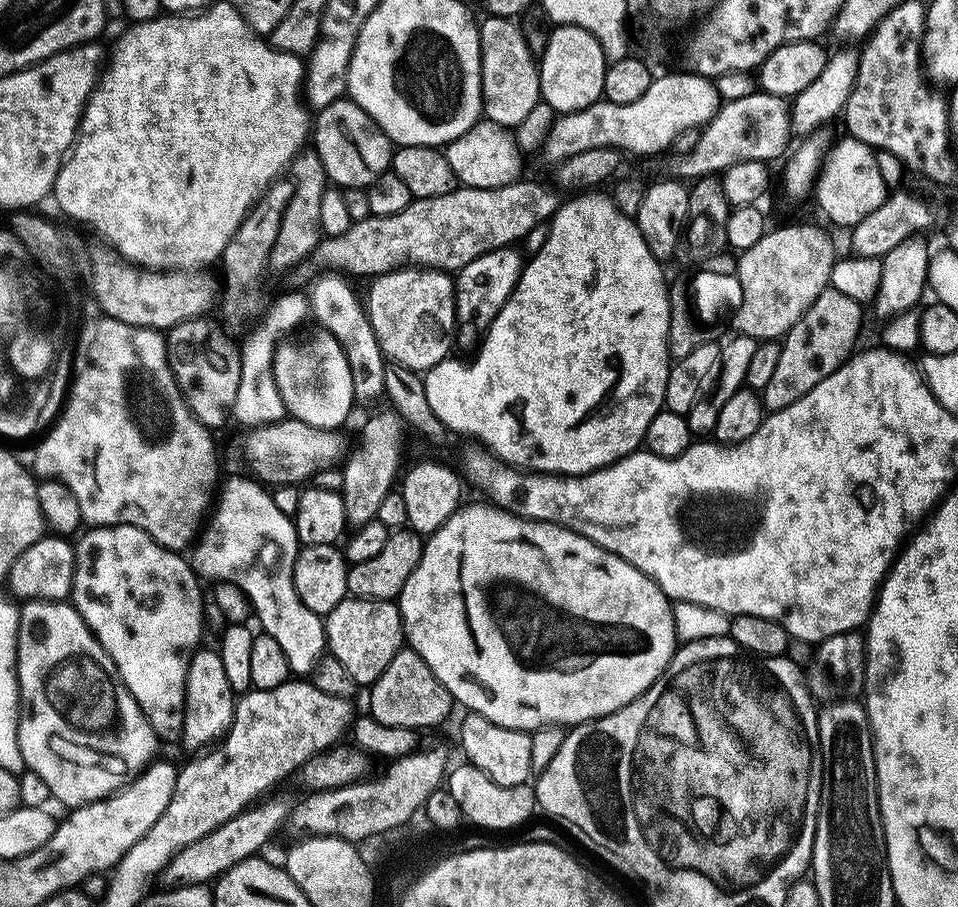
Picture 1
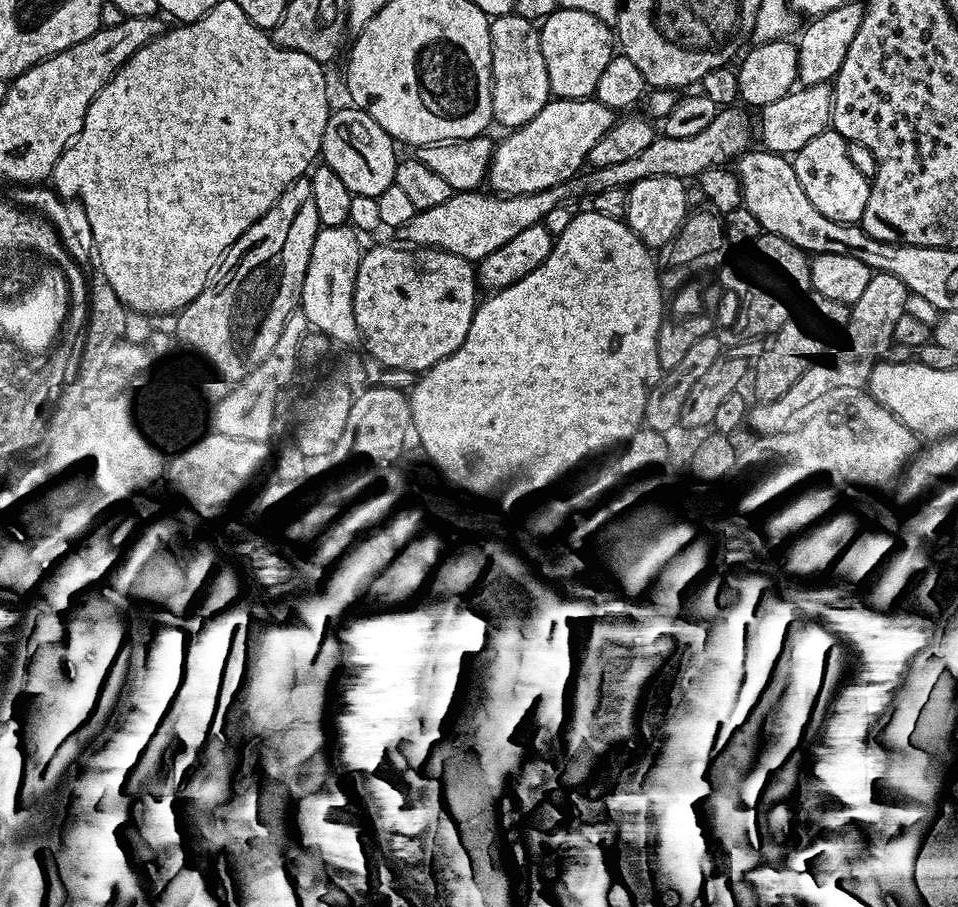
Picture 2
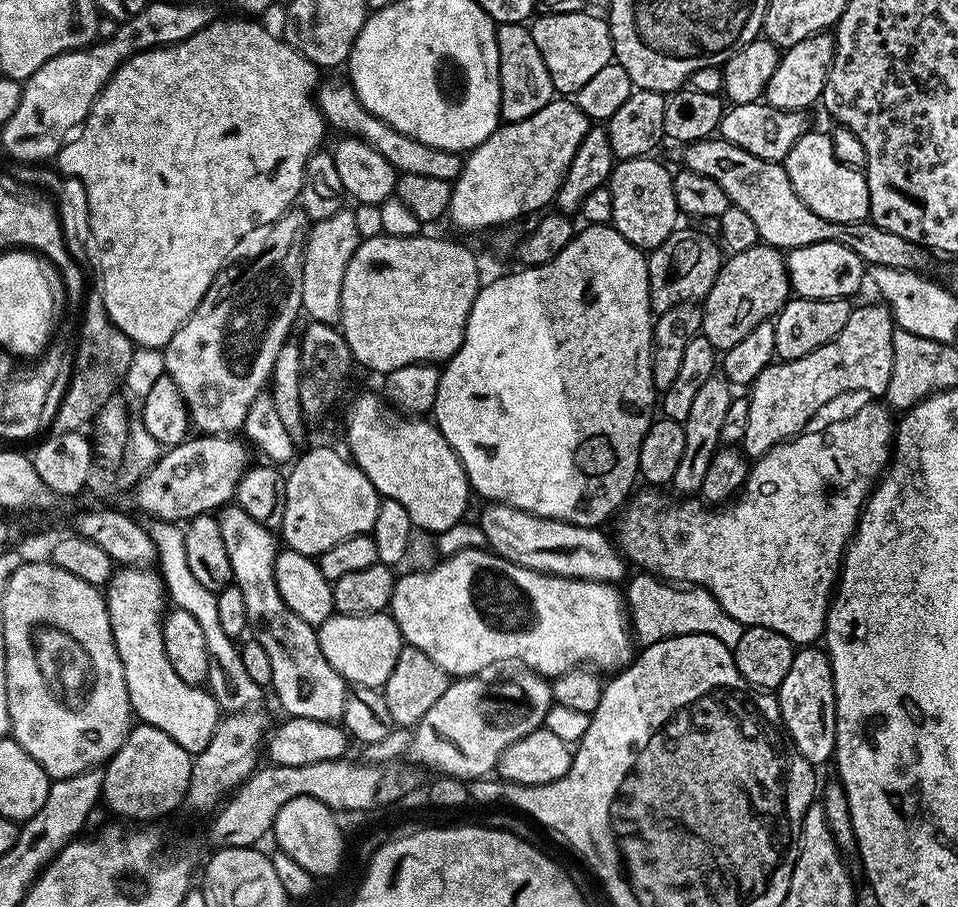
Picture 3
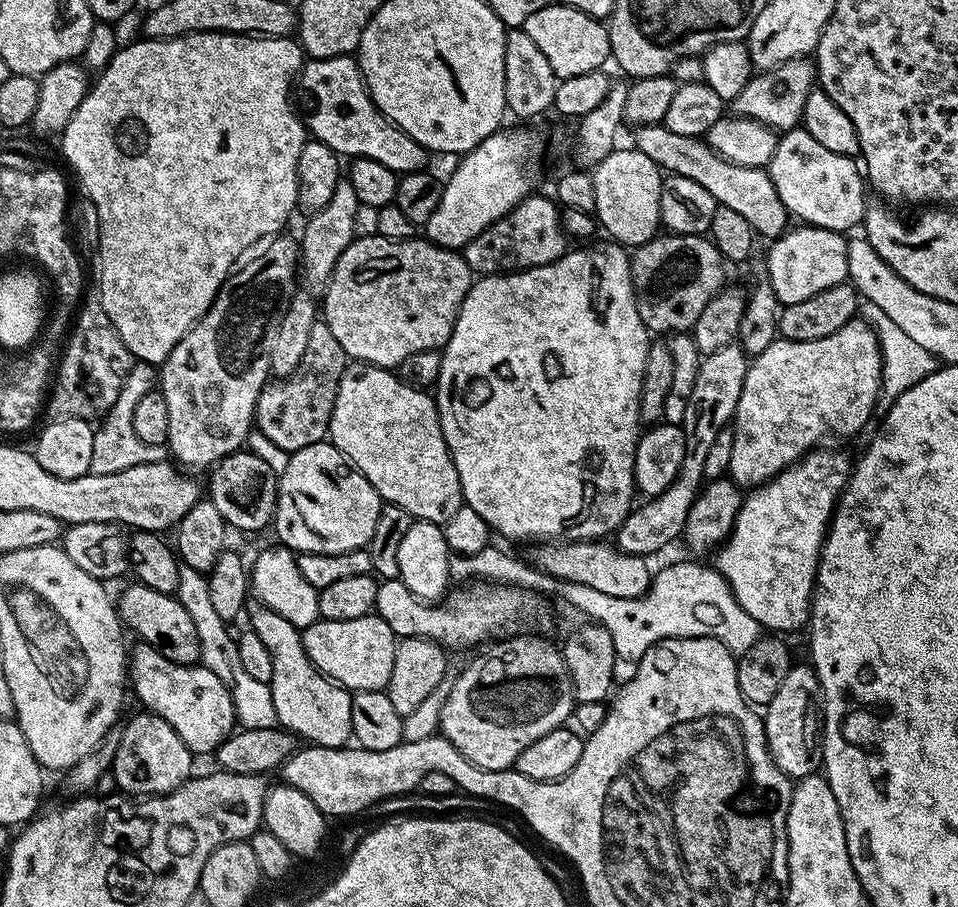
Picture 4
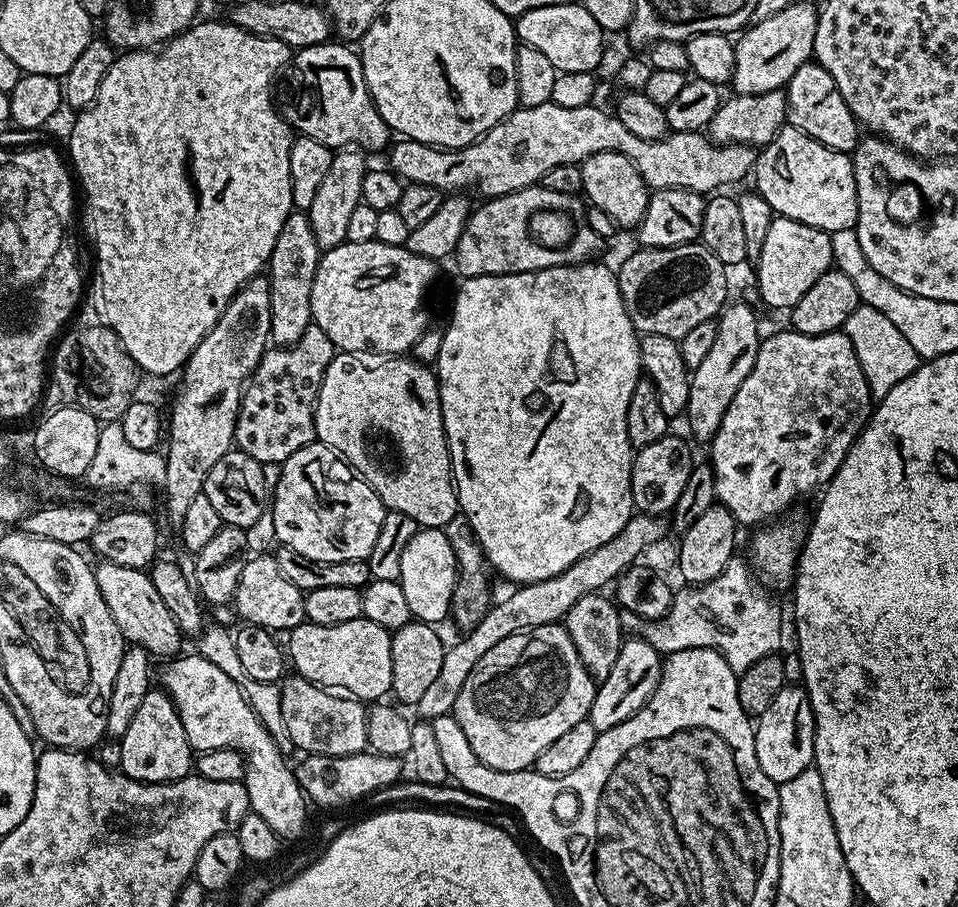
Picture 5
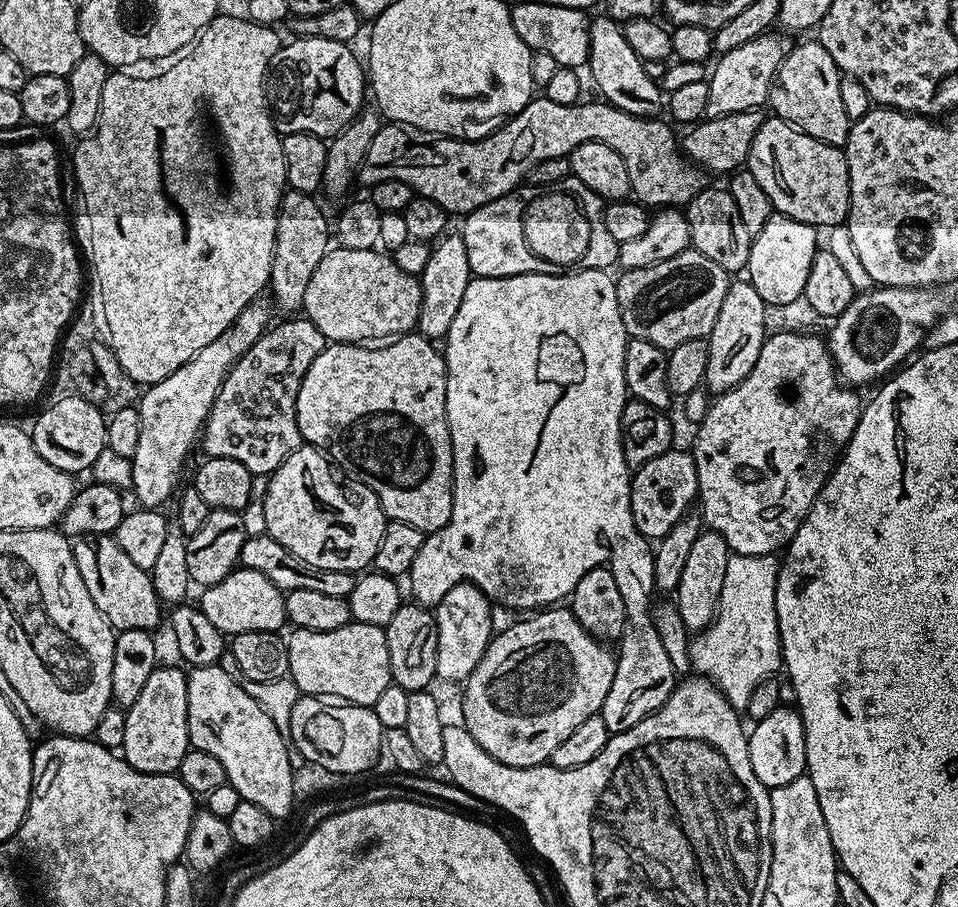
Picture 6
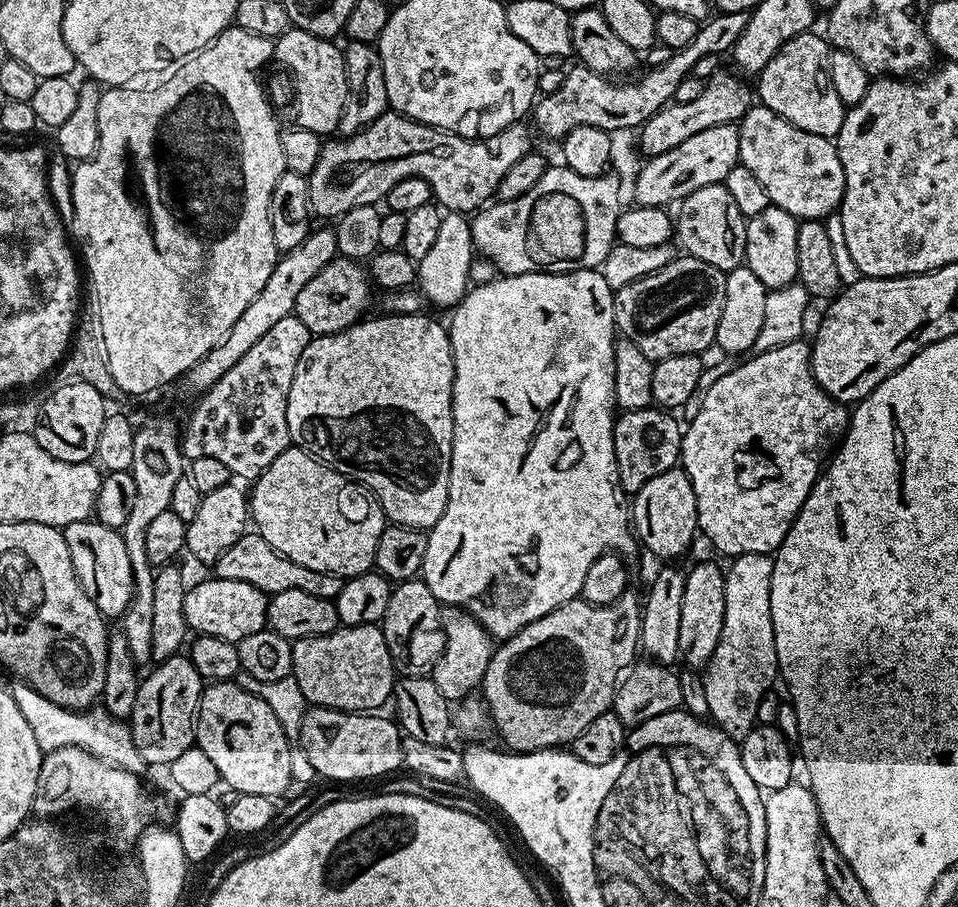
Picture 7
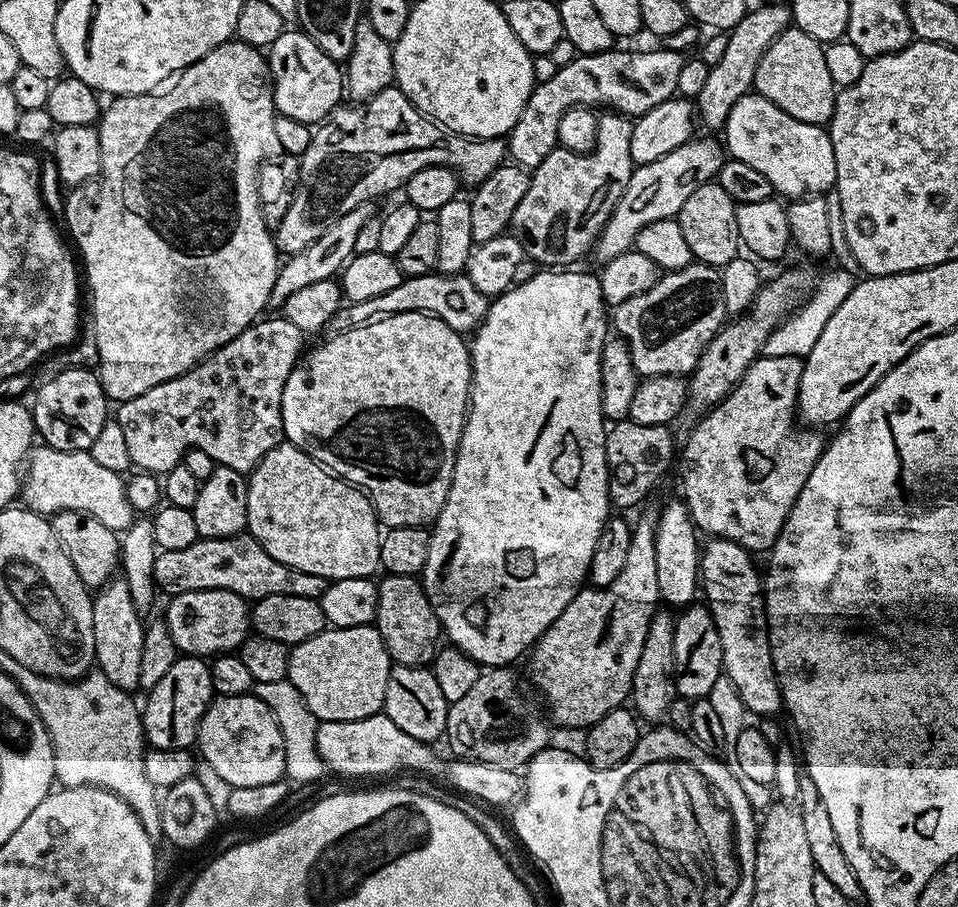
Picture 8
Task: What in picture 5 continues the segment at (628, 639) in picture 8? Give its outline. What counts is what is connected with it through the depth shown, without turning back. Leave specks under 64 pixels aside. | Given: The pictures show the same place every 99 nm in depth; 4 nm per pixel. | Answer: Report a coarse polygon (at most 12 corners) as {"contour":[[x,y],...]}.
{"contour":[[563,623],[510,634],[452,714],[484,765],[527,772],[597,681]]}

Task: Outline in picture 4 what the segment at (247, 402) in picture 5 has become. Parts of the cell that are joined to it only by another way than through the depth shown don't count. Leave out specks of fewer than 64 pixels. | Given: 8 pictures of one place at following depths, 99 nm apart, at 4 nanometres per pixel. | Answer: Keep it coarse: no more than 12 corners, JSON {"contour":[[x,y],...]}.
{"contour":[[314,324],[296,372],[258,394],[255,427],[289,454],[328,435],[349,363]]}

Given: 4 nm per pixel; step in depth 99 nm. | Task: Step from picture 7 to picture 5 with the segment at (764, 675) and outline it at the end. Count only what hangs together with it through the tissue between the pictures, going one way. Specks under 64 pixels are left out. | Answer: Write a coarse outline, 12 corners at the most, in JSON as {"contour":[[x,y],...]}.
{"contour":[[747,559],[672,597],[643,639],[736,673],[777,655],[780,612]]}

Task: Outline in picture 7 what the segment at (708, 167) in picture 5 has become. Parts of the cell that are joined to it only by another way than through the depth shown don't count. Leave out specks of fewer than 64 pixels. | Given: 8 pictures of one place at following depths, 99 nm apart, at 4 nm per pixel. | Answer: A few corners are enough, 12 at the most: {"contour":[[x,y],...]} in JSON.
{"contour":[[383,112],[329,139],[311,211],[379,205],[402,178],[475,213],[533,151],[517,122],[468,140]]}

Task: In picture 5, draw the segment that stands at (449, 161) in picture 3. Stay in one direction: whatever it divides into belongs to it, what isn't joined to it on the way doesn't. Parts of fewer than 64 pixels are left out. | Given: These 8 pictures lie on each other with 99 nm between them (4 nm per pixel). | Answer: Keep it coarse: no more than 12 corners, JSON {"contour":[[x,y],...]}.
{"contour":[[347,43],[299,49],[290,124],[327,148],[389,147]]}

